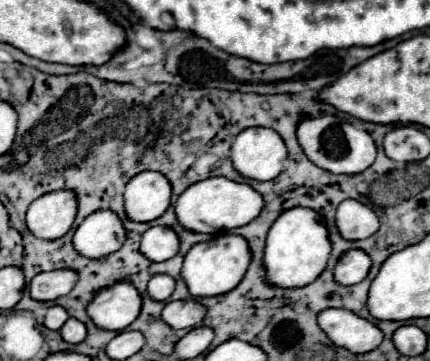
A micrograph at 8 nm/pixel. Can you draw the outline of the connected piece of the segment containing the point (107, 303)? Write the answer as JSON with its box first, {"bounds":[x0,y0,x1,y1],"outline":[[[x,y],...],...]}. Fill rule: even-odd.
{"bounds":[87,282,139,330],"outline":[[[119,282],[97,292],[87,306],[87,314],[103,330],[125,330],[139,316],[139,308],[139,290],[133,284]]]}

